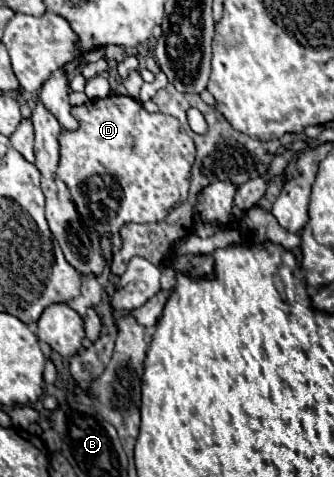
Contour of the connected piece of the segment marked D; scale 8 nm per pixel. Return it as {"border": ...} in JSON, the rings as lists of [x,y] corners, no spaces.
{"border":[[[121,95],[91,99],[85,105],[73,107],[71,113],[79,127],[75,131],[61,129],[61,159],[57,165],[57,177],[67,185],[69,199],[75,203],[75,209],[85,225],[99,237],[117,233],[129,221],[161,221],[169,209],[187,199],[191,167],[195,163],[195,143],[173,115],[147,113],[135,99]]]}

